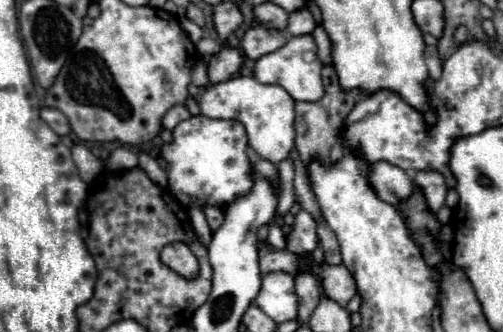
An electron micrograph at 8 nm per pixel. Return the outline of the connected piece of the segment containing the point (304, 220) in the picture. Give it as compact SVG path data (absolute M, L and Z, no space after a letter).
M300 209L296 213L296 223L292 229L292 235L288 237L288 251L292 253L310 253L318 247L318 223L316 219L306 211Z

